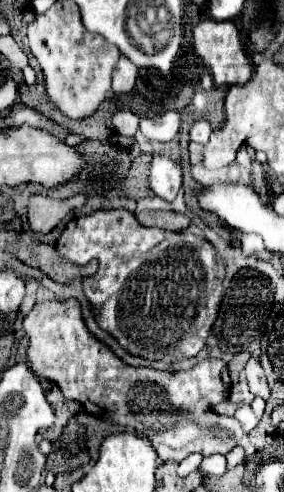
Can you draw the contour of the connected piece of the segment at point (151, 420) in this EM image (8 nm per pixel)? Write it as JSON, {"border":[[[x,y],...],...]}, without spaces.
{"border":[[[77,299],[65,301],[45,301],[35,305],[23,319],[23,331],[29,339],[27,361],[31,371],[39,379],[47,379],[59,387],[65,399],[79,401],[87,413],[101,419],[111,419],[117,425],[135,429],[137,435],[151,441],[161,463],[181,463],[191,453],[227,455],[245,435],[243,425],[229,415],[217,415],[211,407],[229,397],[231,379],[227,373],[227,363],[221,359],[207,357],[187,371],[159,371],[149,367],[131,367],[123,363],[105,343],[93,337],[83,321],[81,303]]]}

